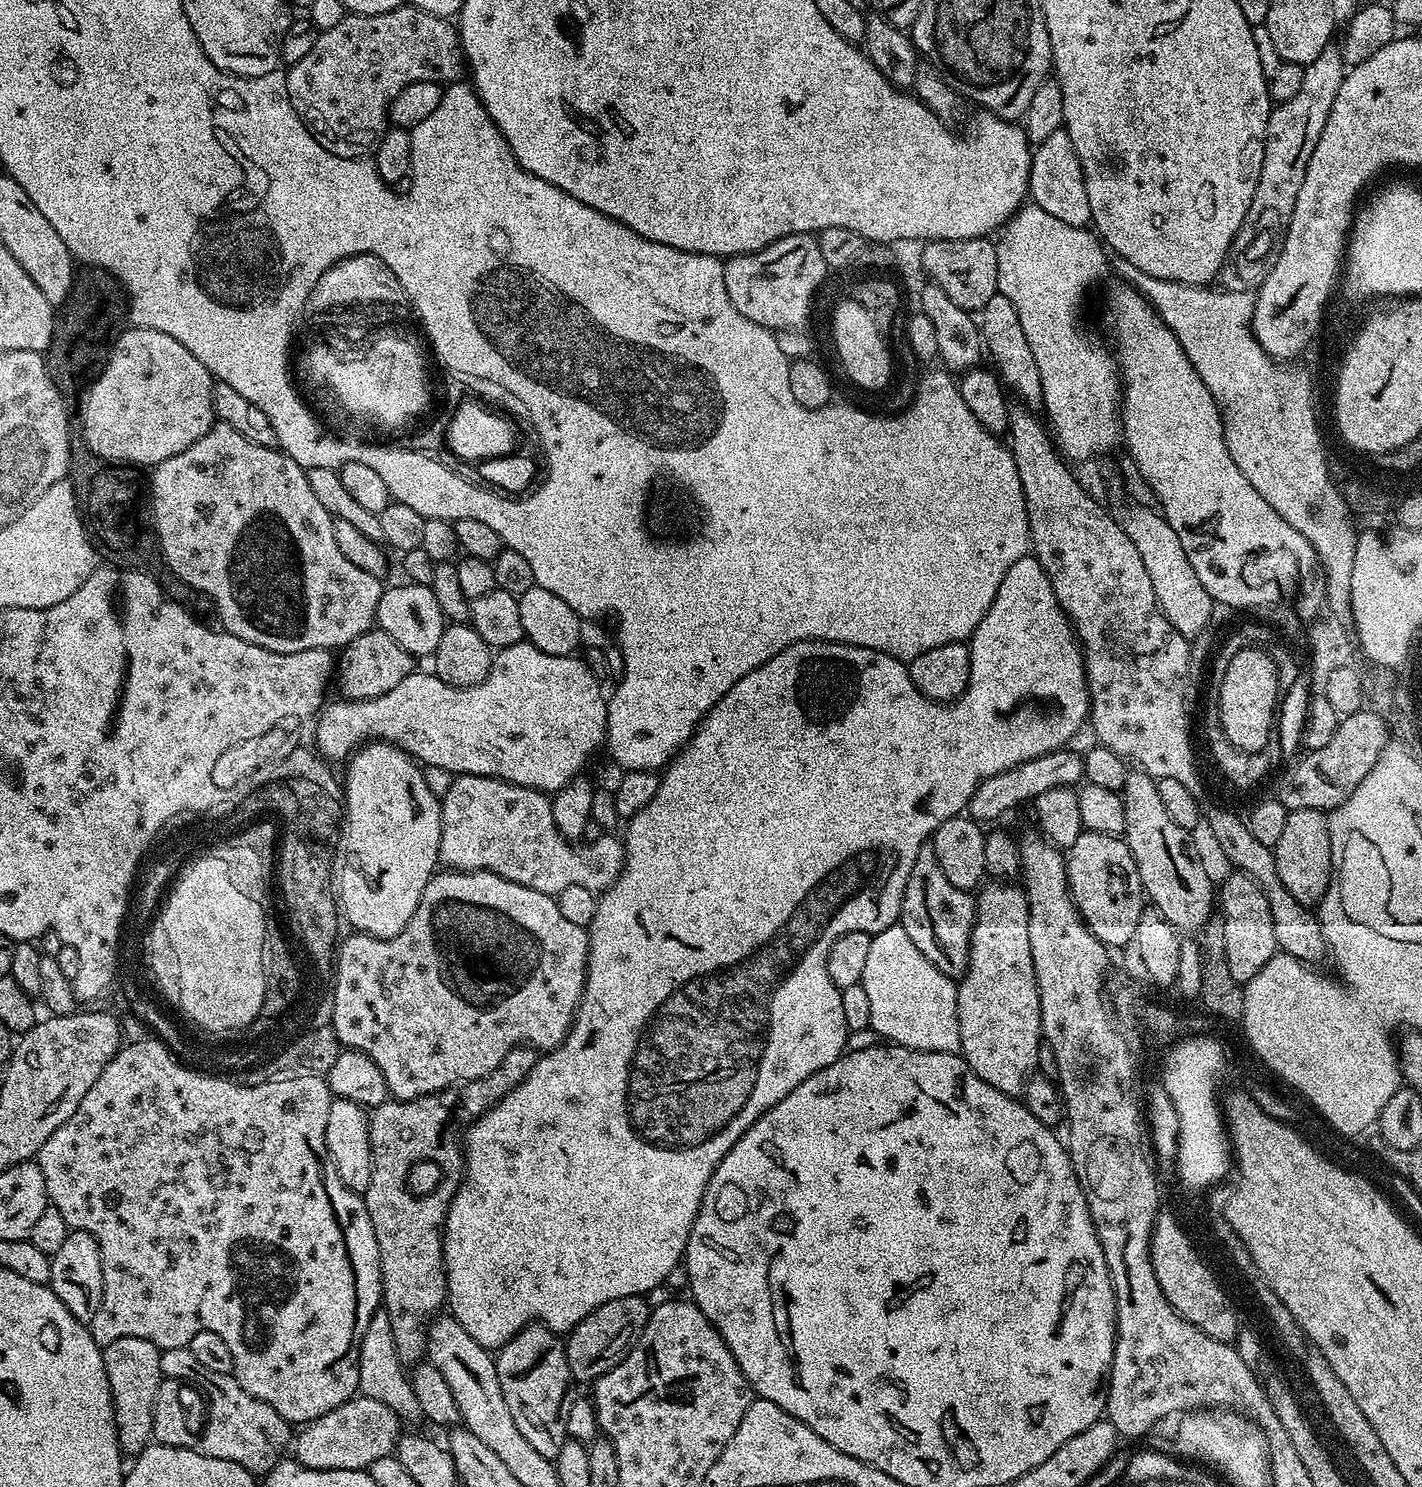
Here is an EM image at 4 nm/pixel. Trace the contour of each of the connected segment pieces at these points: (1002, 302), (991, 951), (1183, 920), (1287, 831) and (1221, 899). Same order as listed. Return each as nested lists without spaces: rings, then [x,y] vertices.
[[[997,294],[978,310],[980,338],[983,347],[992,355],[991,367],[1000,378],[1000,383],[1009,393],[1017,396],[1021,405],[1033,410],[1039,409],[1044,403],[1042,384],[1038,362],[1030,351],[1030,342],[1026,342],[1026,333],[1022,330],[1022,321],[1018,318],[1018,310],[1014,310],[1014,302],[1010,298]]]
[[[1004,882],[988,883],[979,889],[980,896],[978,892],[975,897],[976,921],[970,934],[968,970],[959,977],[956,986],[959,1055],[963,1056],[972,1072],[982,1078],[982,1082],[990,1082],[994,1090],[1002,1090],[1007,1096],[1016,1096],[1023,1093],[1029,1076],[1037,1071],[1038,1044],[1042,1037],[1034,958],[1030,958],[1028,899],[1024,897],[1023,887],[1008,888],[1012,886]]]
[[[1129,771],[1124,780],[1122,799],[1126,810],[1122,839],[1128,843],[1130,854],[1138,866],[1143,895],[1147,899],[1149,896],[1151,907],[1160,911],[1162,918],[1181,933],[1199,933],[1209,923],[1208,915],[1214,912],[1214,884],[1212,888],[1212,880],[1203,862],[1188,845],[1189,833],[1175,824],[1170,814],[1166,814],[1156,780],[1149,772]]]
[[[1291,809],[1286,818],[1286,827],[1282,830],[1282,838],[1278,838],[1276,843],[1274,855],[1282,886],[1286,886],[1286,890],[1290,890],[1298,902],[1309,906],[1319,905],[1320,899],[1331,886],[1334,875],[1329,817],[1318,810]]]
[[[1229,871],[1224,885],[1218,888],[1218,912],[1224,915],[1224,945],[1226,946],[1226,966],[1230,966],[1230,974],[1241,986],[1248,983],[1278,949],[1274,938],[1274,918],[1270,918],[1270,902],[1266,902],[1266,894],[1244,872]]]

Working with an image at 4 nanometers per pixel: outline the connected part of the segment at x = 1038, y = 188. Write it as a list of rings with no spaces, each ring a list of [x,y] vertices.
[[[1061,130],[1050,134],[1046,142],[1032,148],[1032,165],[1028,175],[1028,196],[1031,203],[1042,206],[1046,214],[1066,222],[1066,226],[1087,227],[1091,223],[1090,202],[1086,195],[1084,171],[1070,142],[1068,133]]]

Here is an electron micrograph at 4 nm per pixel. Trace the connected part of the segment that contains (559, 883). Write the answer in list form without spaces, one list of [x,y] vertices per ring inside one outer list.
[[[456,776],[452,781],[450,790],[440,800],[440,825],[442,834],[440,835],[440,864],[445,869],[458,872],[493,872],[510,882],[518,882],[518,886],[530,886],[530,890],[538,890],[542,894],[555,897],[557,892],[566,890],[566,886],[586,886],[586,890],[600,894],[605,888],[611,886],[620,872],[624,868],[624,846],[619,839],[612,836],[600,836],[593,844],[585,842],[569,842],[559,832],[558,826],[554,822],[554,814],[551,813],[552,802],[545,793],[533,788],[523,788],[517,784],[508,784],[505,780],[499,780],[493,776]]]

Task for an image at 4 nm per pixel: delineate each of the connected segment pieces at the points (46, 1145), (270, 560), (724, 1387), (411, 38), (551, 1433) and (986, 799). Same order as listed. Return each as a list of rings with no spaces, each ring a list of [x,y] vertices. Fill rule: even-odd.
[[[151,1039],[136,1040],[133,1044],[125,1043],[121,1047],[106,1070],[98,1074],[98,1082],[86,1090],[86,1098],[78,1102],[76,1113],[66,1118],[66,1122],[62,1122],[62,1126],[58,1126],[58,1130],[54,1130],[54,1134],[42,1142],[40,1151],[34,1157],[46,1182],[49,1205],[60,1211],[69,1229],[90,1234],[94,1242],[98,1242],[102,1258],[102,1306],[98,1306],[98,1314],[94,1314],[90,1325],[94,1342],[103,1346],[118,1342],[118,1338],[146,1338],[161,1350],[183,1348],[188,1345],[190,1338],[194,1338],[194,1334],[210,1330],[220,1335],[222,1342],[226,1342],[230,1349],[232,1371],[246,1394],[266,1402],[266,1406],[274,1406],[274,1410],[278,1410],[278,1414],[282,1414],[289,1425],[309,1424],[311,1420],[322,1418],[322,1414],[330,1414],[330,1410],[353,1399],[360,1387],[356,1365],[360,1335],[350,1334],[352,1280],[336,1226],[318,1182],[314,1160],[304,1140],[304,1136],[310,1136],[312,1132],[326,1132],[326,1114],[330,1114],[334,1099],[328,1081],[323,1076],[288,1074],[283,1078],[262,1082],[261,1085],[241,1086],[236,1084],[235,1079],[209,1074],[192,1066],[187,1068],[184,1065],[186,1063],[177,1059],[161,1039]],[[344,1350],[346,1356],[342,1364],[348,1364],[350,1368],[344,1370],[344,1374],[336,1374],[334,1380],[316,1380],[316,1376],[326,1372],[324,1368]]]
[[[213,423],[212,429],[202,438],[198,438],[198,442],[182,450],[182,454],[174,454],[174,458],[167,458],[167,464],[156,473],[155,497],[156,516],[164,548],[167,548],[168,559],[185,580],[191,580],[192,584],[199,585],[200,592],[210,597],[215,615],[220,615],[220,620],[224,623],[221,625],[233,636],[242,638],[254,646],[262,646],[271,652],[297,652],[315,648],[340,650],[376,624],[378,602],[385,589],[381,577],[366,574],[366,570],[358,570],[358,566],[354,566],[354,562],[349,562],[346,554],[338,550],[332,525],[334,517],[326,510],[326,506],[322,506],[322,502],[318,502],[318,498],[314,498],[314,490],[310,490],[307,471],[298,466],[298,462],[290,459],[285,452],[280,451],[279,447],[258,446],[258,442],[242,438],[242,434],[234,430],[234,426]]]
[[[671,1298],[664,1305],[651,1309],[642,1334],[636,1339],[635,1346],[628,1351],[626,1358],[622,1362],[618,1362],[618,1366],[614,1366],[614,1370],[599,1376],[591,1388],[590,1399],[593,1406],[596,1407],[597,1429],[614,1446],[617,1460],[713,1460],[713,1462],[718,1462],[726,1442],[730,1442],[730,1438],[734,1438],[734,1430],[738,1430],[738,1422],[742,1422],[742,1414],[746,1414],[746,1410],[754,1399],[752,1388],[748,1385],[748,1379],[742,1374],[734,1354],[730,1354],[726,1342],[720,1337],[715,1326],[706,1318],[706,1314],[702,1314],[698,1305],[688,1298],[685,1300]]]
[[[401,6],[373,16],[345,15],[338,26],[330,26],[330,30],[320,32],[314,47],[287,69],[290,102],[298,118],[304,120],[310,134],[314,134],[316,141],[330,150],[330,154],[351,160],[367,157],[389,127],[389,106],[401,90],[410,86],[410,82],[434,82],[447,86],[465,79],[466,61],[460,34],[448,24],[451,23],[445,17],[411,6]]]
[[[537,1322],[506,1341],[494,1356],[502,1398],[506,1398],[506,1406],[510,1406],[514,1426],[518,1426],[522,1438],[526,1438],[542,1458],[551,1461],[555,1461],[558,1450],[562,1450],[564,1441],[569,1439],[565,1408],[568,1387],[573,1387],[574,1381],[564,1346],[565,1341],[557,1333]]]
[[[1057,749],[1036,759],[1024,760],[1009,772],[1000,772],[976,785],[975,793],[968,800],[967,815],[980,824],[994,820],[1020,804],[1035,800],[1046,790],[1073,787],[1083,779],[1083,757],[1069,749]]]

